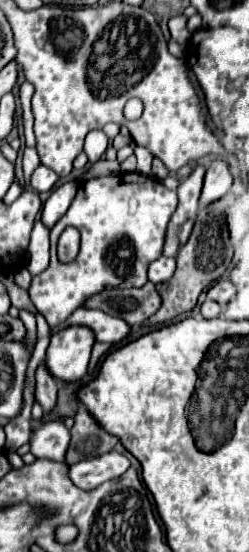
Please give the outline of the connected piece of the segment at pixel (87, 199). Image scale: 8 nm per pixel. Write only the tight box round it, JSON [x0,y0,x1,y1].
[28,172,178,328]

